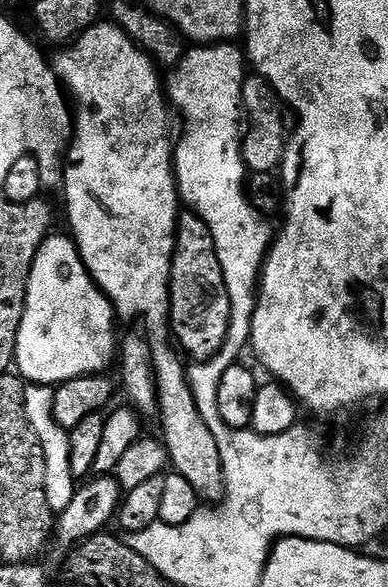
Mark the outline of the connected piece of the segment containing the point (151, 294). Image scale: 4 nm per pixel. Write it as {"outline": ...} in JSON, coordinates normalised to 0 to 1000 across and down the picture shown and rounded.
{"outline":[[[294,39],[229,44],[144,90],[152,92],[142,104],[137,97],[142,129],[188,167],[191,184],[193,179],[204,184],[204,194],[188,199],[193,235],[186,240],[180,235],[168,261],[157,317],[157,330],[173,341],[180,402],[204,422],[219,455],[235,463],[235,474],[284,509],[299,535],[314,545],[320,540],[327,547],[369,547],[371,557],[381,560],[374,572],[389,583],[389,617],[410,675],[405,707],[420,721],[415,750],[430,760],[438,797],[497,830],[515,855],[562,857],[575,852],[580,836],[570,768],[559,768],[559,748],[549,748],[549,734],[539,734],[528,714],[518,714],[518,700],[508,700],[508,683],[482,649],[485,624],[472,622],[474,610],[446,586],[446,569],[436,559],[441,443],[451,433],[451,382],[461,376],[466,344],[451,310],[446,227],[441,233],[441,220],[430,215],[433,181],[425,177],[423,153],[420,158],[410,153],[412,119],[389,92],[361,83]]]}

